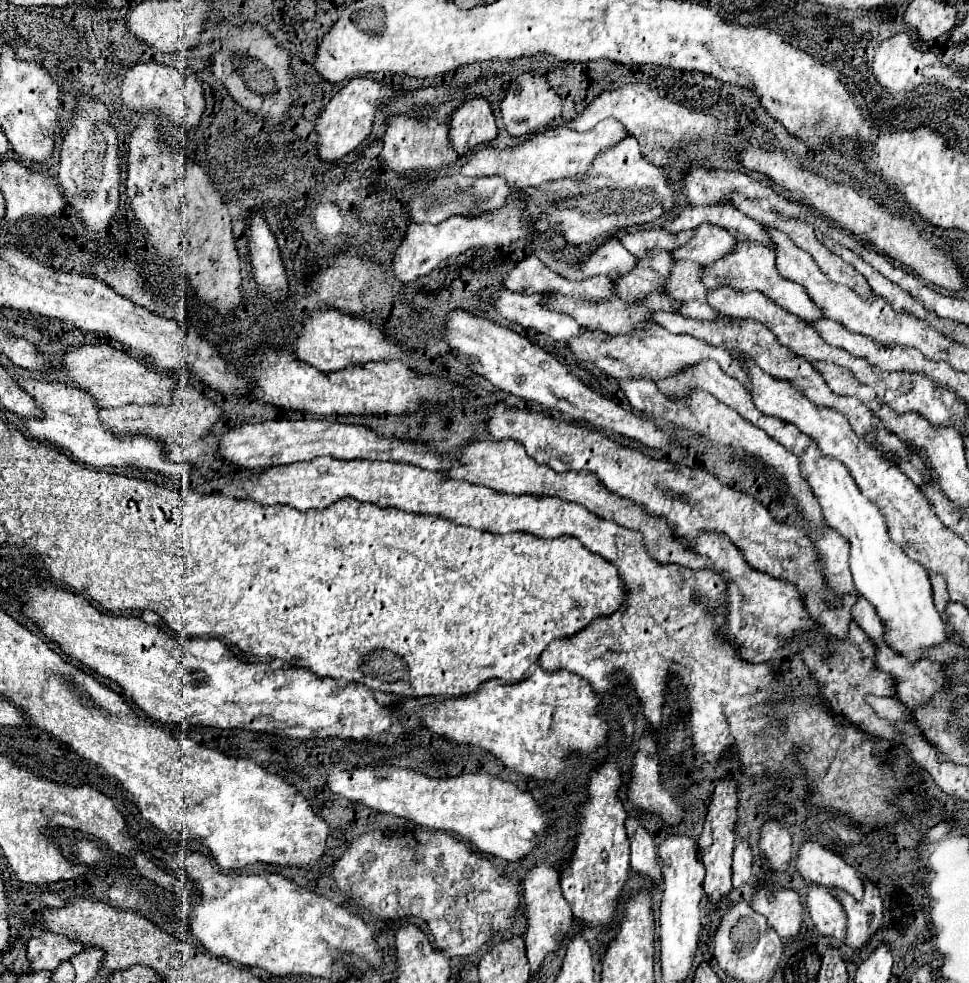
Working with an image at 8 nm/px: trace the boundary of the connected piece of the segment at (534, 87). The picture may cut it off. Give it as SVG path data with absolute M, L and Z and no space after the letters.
M524 73L518 77L516 85L512 85L506 91L504 101L500 103L502 119L506 125L506 131L512 137L522 137L524 133L540 133L544 131L552 121L556 121L562 113L562 99L550 89L546 83L546 75L542 73Z

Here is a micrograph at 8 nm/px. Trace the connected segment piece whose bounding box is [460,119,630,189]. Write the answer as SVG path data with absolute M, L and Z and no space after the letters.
M604 119L600 121L592 131L578 133L572 129L554 129L540 133L532 139L526 139L518 145L498 149L498 147L482 147L474 153L474 157L460 167L462 175L468 177L482 177L482 175L498 175L504 177L508 185L528 189L528 187L540 187L544 181L556 181L556 179L582 179L590 167L594 157L600 155L600 151L606 151L626 139L630 133L628 129L620 125L616 119Z

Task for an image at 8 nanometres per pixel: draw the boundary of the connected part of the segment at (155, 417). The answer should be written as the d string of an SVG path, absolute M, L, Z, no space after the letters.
M186 385L186 389L176 389L172 393L170 405L128 405L114 409L102 407L98 411L98 417L102 425L118 437L130 435L154 437L162 445L164 453L172 463L194 463L198 457L204 455L200 439L210 431L212 425L218 423L220 409L192 385Z

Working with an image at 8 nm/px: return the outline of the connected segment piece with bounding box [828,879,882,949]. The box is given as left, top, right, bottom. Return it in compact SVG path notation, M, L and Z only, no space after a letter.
M864 881L864 897L862 901L856 901L852 895L838 887L830 887L830 895L834 895L848 917L848 933L846 933L846 945L852 949L860 949L874 933L878 927L882 927L882 899L878 889L868 881Z

